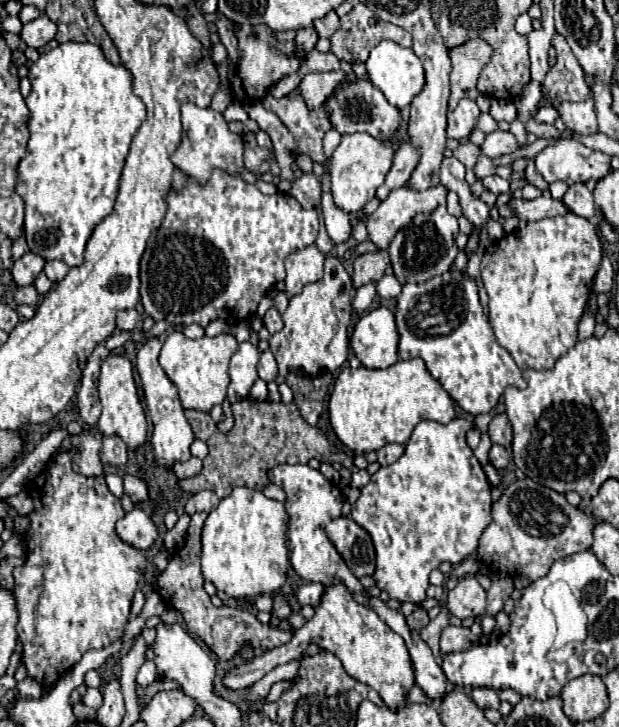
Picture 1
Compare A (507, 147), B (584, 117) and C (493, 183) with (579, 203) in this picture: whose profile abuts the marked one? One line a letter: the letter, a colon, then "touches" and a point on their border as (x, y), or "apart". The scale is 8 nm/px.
A: apart
B: apart
C: apart

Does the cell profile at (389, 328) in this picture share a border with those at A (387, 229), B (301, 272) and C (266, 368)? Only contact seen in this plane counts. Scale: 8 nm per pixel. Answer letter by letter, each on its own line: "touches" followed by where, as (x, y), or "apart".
A: apart
B: apart
C: apart

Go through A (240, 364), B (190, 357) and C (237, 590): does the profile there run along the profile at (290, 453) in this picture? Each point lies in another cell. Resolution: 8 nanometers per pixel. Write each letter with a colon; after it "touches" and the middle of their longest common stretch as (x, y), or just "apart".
A: touches (240, 399)
B: touches (197, 410)
C: touches (241, 486)

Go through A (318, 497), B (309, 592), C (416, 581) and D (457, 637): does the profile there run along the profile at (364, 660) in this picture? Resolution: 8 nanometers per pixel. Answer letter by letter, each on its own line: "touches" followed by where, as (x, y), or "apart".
A: touches (342, 582)
B: touches (320, 597)
C: apart
D: apart

